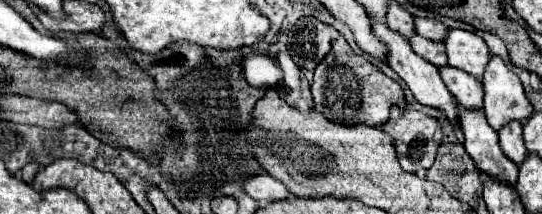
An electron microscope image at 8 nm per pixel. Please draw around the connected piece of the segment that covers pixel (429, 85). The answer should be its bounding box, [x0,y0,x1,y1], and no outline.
[371,19,459,129]

